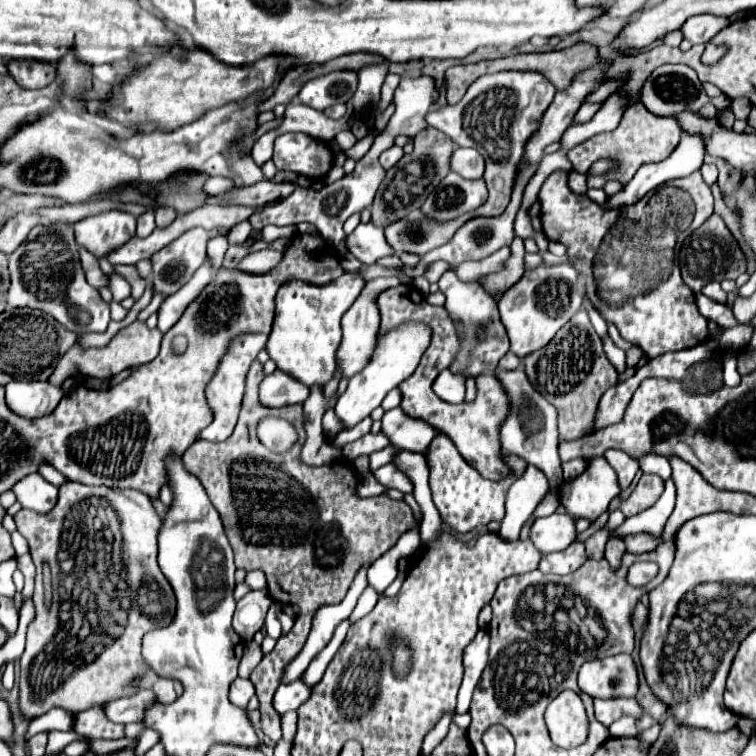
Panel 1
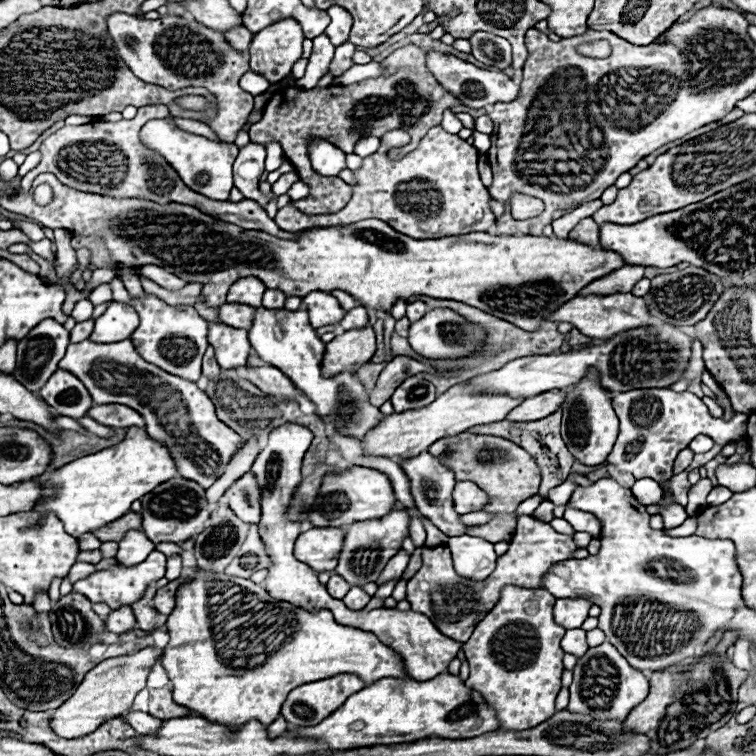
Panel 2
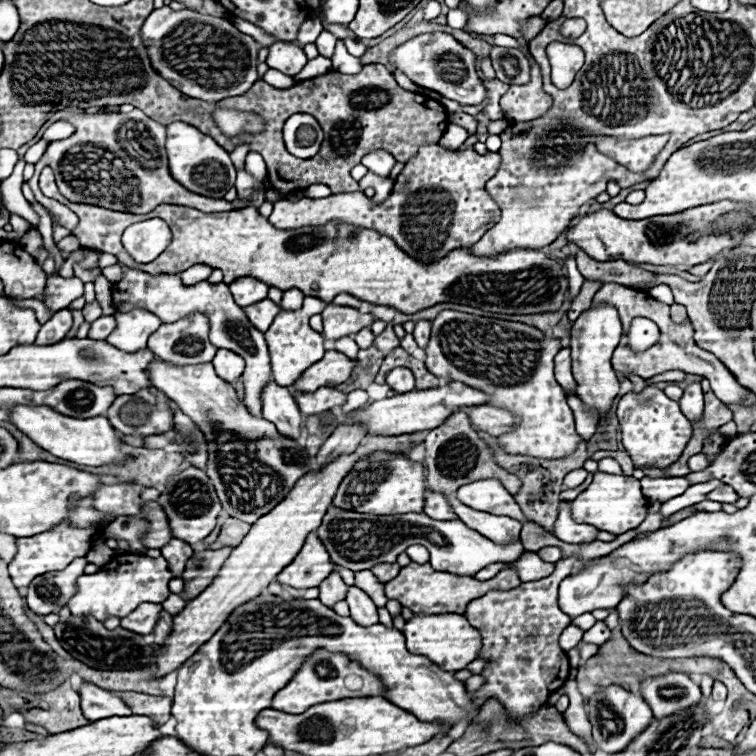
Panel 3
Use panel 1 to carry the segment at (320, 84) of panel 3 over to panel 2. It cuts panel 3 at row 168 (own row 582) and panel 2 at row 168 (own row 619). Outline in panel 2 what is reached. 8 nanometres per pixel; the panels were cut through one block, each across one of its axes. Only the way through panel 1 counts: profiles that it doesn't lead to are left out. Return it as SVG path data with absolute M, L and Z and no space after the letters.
M404 46L404 48L398 48L394 54L390 54L384 62L386 66L386 72L376 78L376 80L362 80L358 84L350 84L350 86L328 86L328 88L310 88L310 90L304 90L304 88L296 88L296 86L290 86L290 88L284 88L284 90L278 90L266 104L264 108L264 114L262 114L262 120L252 124L248 134L254 142L260 142L262 146L266 146L268 142L278 142L286 154L286 158L294 164L296 172L300 174L300 180L306 182L310 186L310 196L304 198L304 200L296 200L294 204L298 206L298 210L306 212L306 214L330 214L330 212L338 212L342 206L348 204L350 200L350 190L346 190L346 182L340 180L338 176L336 178L330 178L330 176L320 176L318 172L312 170L310 166L310 160L308 160L308 152L306 152L306 144L310 138L318 136L318 138L324 138L332 144L336 144L340 150L344 150L346 154L352 154L354 150L354 144L364 138L364 136L376 136L376 138L382 138L386 132L390 130L406 130L412 138L414 144L418 144L418 140L432 128L432 126L438 126L440 120L442 120L442 112L446 108L452 108L456 104L456 98L450 96L436 80L434 76L430 76L428 68L426 68L426 52L416 48L416 46Z

